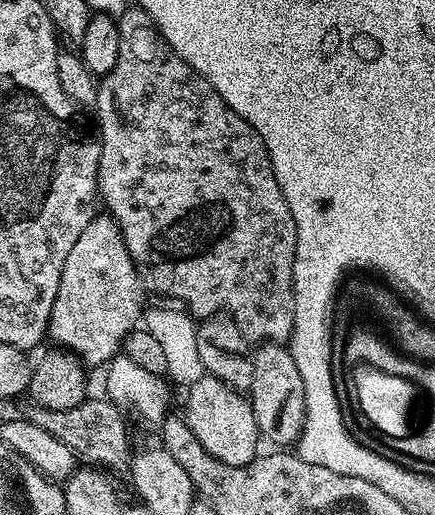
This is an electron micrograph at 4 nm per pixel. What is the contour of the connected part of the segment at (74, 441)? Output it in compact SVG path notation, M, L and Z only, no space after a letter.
M87 398L80 402L80 406L72 406L68 410L48 410L39 404L26 402L20 416L21 419L48 430L52 438L60 438L60 442L73 450L79 461L102 470L125 469L132 459L130 428L122 418L123 409L109 398L101 399Z

